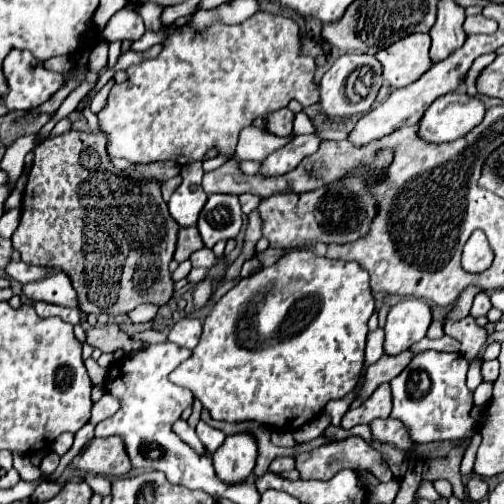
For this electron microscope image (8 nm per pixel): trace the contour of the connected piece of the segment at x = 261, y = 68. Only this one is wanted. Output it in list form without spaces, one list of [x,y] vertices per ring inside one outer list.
[[[257,13],[253,15],[251,19],[243,21],[243,23],[237,23],[237,25],[227,25],[227,23],[213,23],[209,27],[205,27],[205,31],[195,31],[187,25],[183,25],[181,29],[177,29],[175,33],[171,33],[169,37],[163,39],[163,51],[155,57],[155,59],[145,59],[141,61],[139,65],[131,65],[127,69],[127,81],[123,83],[115,83],[111,87],[111,93],[109,93],[109,103],[107,107],[97,115],[99,117],[99,127],[101,131],[107,133],[107,139],[109,139],[109,147],[107,147],[107,153],[111,157],[125,157],[133,163],[153,163],[153,161],[175,161],[177,165],[187,165],[187,163],[193,163],[193,161],[201,161],[203,155],[217,147],[221,155],[227,155],[227,153],[235,153],[235,145],[237,145],[237,137],[239,137],[239,131],[247,125],[253,123],[255,117],[263,117],[271,111],[277,111],[281,107],[287,107],[287,103],[291,99],[297,99],[299,103],[303,105],[313,105],[319,101],[319,87],[313,79],[315,75],[315,59],[305,55],[301,51],[301,37],[299,37],[299,25],[293,21],[293,19],[287,19],[287,17],[281,17],[281,15],[273,15],[273,13]]]

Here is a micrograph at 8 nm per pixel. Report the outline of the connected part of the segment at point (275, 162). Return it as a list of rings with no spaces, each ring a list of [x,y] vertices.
[[[299,135],[289,139],[289,143],[273,153],[269,153],[261,161],[259,175],[263,177],[275,177],[275,175],[285,175],[289,173],[299,161],[303,161],[307,155],[311,155],[319,147],[321,139],[317,135]]]

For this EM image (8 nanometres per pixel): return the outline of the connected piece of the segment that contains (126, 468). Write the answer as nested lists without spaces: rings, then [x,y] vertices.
[[[119,435],[109,439],[91,439],[71,465],[81,471],[101,473],[107,477],[123,477],[131,471],[131,461],[127,459],[127,451]]]

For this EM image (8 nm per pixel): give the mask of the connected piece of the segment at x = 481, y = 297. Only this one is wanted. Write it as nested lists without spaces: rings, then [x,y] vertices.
[[[480,292],[473,301],[473,305],[470,310],[470,315],[473,315],[474,318],[481,317],[485,315],[491,309],[492,304],[489,298],[489,295],[485,292]]]

